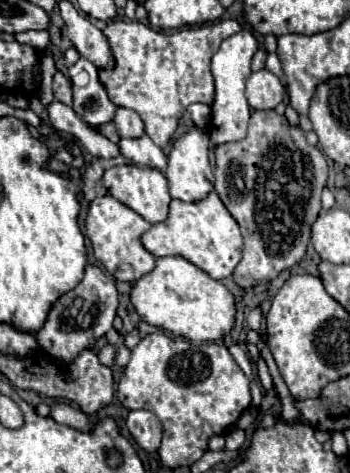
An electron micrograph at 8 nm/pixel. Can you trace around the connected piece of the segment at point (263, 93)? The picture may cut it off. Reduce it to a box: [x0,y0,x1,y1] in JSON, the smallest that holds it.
[245,69,285,109]

